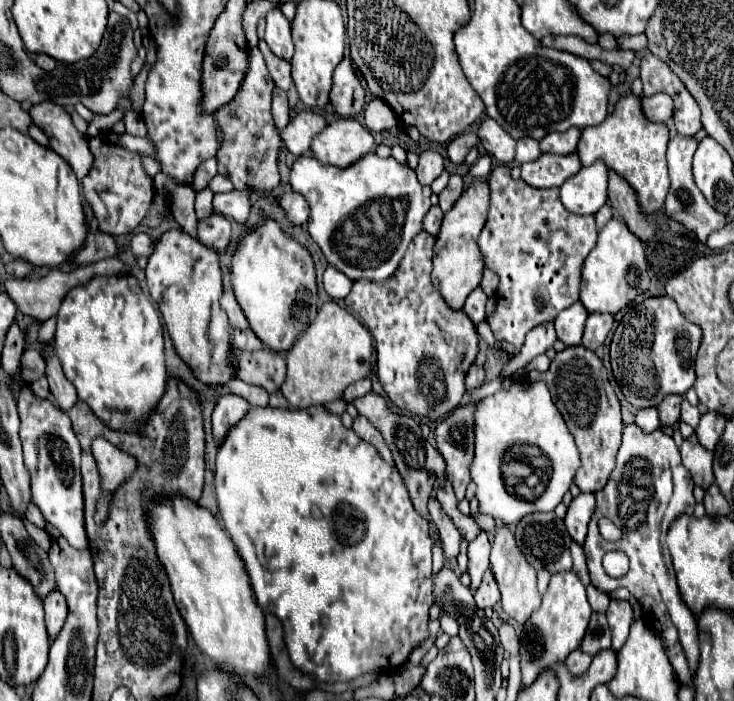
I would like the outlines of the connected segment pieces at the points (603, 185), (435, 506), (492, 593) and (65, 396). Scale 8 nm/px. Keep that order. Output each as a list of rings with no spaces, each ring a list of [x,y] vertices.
[[[596,160],[592,166],[584,166],[580,168],[578,174],[568,178],[560,188],[560,198],[566,210],[572,214],[596,214],[598,208],[608,202],[608,178],[606,176],[608,176],[606,164],[602,160]]]
[[[430,498],[428,510],[430,510],[430,516],[432,516],[432,520],[434,520],[438,532],[440,532],[444,554],[448,556],[448,560],[456,560],[458,548],[460,548],[460,542],[462,542],[462,536],[460,536],[458,528],[456,528],[454,522],[446,516],[446,512],[440,508],[440,504],[436,502],[436,498]]]
[[[486,572],[478,592],[474,594],[478,608],[492,608],[500,600],[500,590],[496,588],[496,580],[492,580],[492,572]]]
[[[44,344],[42,350],[44,350],[44,358],[46,358],[46,378],[50,382],[50,394],[56,398],[56,406],[66,412],[78,400],[76,390],[74,390],[72,382],[66,380],[58,358],[54,354],[48,354],[48,344]]]

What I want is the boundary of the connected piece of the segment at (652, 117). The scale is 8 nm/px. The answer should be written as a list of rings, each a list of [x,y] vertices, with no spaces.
[[[664,94],[642,96],[640,100],[642,112],[650,122],[666,122],[672,118],[672,98]]]

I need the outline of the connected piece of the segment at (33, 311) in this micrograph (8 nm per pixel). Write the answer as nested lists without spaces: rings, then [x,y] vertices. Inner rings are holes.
[[[106,258],[106,260],[100,260],[100,262],[92,264],[92,266],[72,268],[70,272],[64,272],[62,268],[54,268],[54,270],[50,270],[50,274],[44,276],[44,278],[19,279],[19,282],[14,282],[14,284],[7,282],[4,284],[4,289],[10,294],[10,298],[14,304],[18,306],[18,310],[20,310],[22,314],[32,316],[34,320],[44,322],[44,320],[48,320],[48,318],[52,318],[52,316],[58,314],[60,302],[62,302],[62,298],[66,296],[66,292],[68,292],[70,288],[74,288],[76,284],[84,284],[86,280],[90,280],[90,278],[96,276],[96,274],[130,274],[130,266],[124,264],[124,262],[118,260],[118,258]]]

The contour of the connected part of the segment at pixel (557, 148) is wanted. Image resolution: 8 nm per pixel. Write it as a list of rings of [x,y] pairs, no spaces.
[[[568,128],[566,132],[554,132],[544,136],[544,140],[540,140],[540,148],[542,152],[548,152],[548,154],[566,156],[576,152],[578,140],[580,140],[580,128]]]

